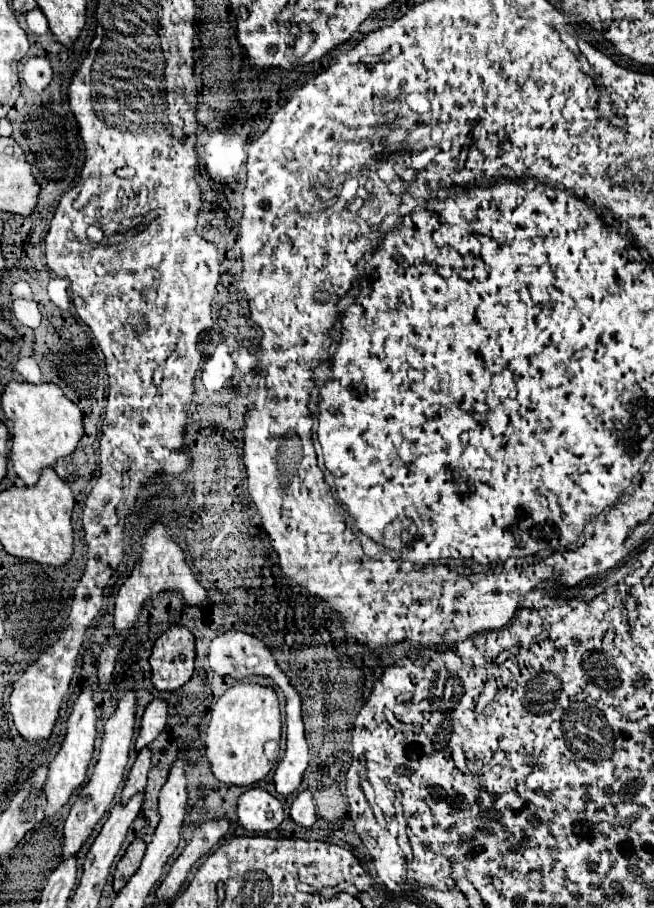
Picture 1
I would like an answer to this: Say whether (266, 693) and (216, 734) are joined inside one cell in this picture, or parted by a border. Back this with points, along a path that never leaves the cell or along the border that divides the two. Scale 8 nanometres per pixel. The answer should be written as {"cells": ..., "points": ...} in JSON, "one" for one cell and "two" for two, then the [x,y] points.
{"cells":"one","points":[[256,698]]}

